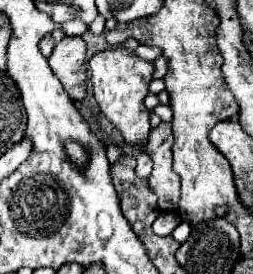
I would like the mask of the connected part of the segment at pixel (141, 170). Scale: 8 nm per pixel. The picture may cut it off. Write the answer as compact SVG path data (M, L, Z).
M141 154L137 156L137 178L147 178L149 180L149 174L153 172L153 164L151 164L151 158L147 154Z

